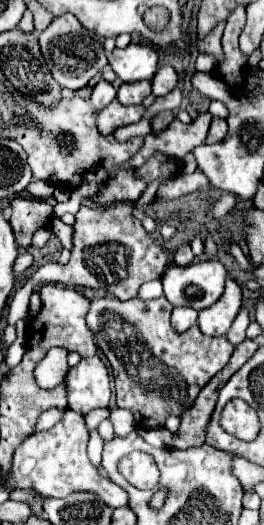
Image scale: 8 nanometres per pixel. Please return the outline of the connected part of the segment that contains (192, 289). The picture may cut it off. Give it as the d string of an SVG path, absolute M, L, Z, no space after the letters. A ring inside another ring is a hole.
M218 259L198 261L186 267L172 265L162 279L164 295L172 307L192 307L202 311L220 299L226 275L228 271Z

